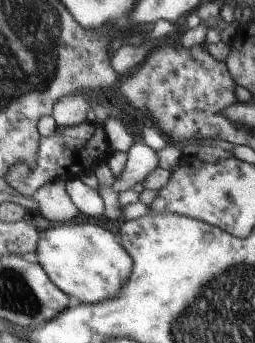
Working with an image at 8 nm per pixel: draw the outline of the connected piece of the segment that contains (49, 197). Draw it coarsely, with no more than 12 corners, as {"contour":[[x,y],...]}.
{"contour":[[53,180],[29,198],[36,213],[59,224],[78,214],[63,181]]}

